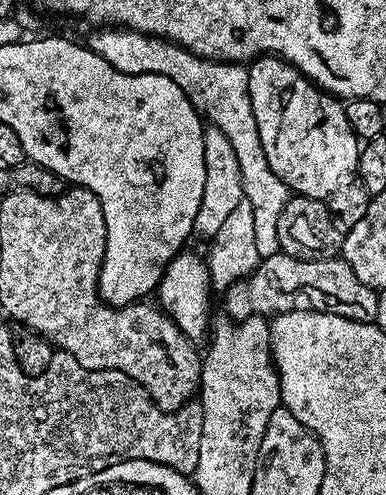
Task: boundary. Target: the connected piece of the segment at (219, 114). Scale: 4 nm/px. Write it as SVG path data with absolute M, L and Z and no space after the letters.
M106 26L103 29L103 32L96 33L91 40L88 40L88 44L94 51L100 53L113 68L133 76L141 72L155 72L156 74L170 76L180 87L186 90L186 95L191 100L200 102L200 104L202 100L203 105L201 104L201 107L204 112L204 107L206 107L207 113L205 112L205 115L207 117L210 115L214 119L211 121L232 142L232 150L236 150L236 156L240 162L240 170L238 171L240 188L245 199L250 200L252 210L255 211L256 243L259 254L262 258L276 255L280 250L278 243L278 215L284 210L284 206L289 202L292 193L285 182L274 173L272 166L268 166L268 158L264 154L264 142L260 142L260 130L256 126L256 114L252 110L252 102L250 101L247 69L238 62L223 62L220 59L198 56L197 53L190 52L189 49L175 44L173 40L166 39L165 36L148 36L143 31L133 32L131 28L125 26Z

